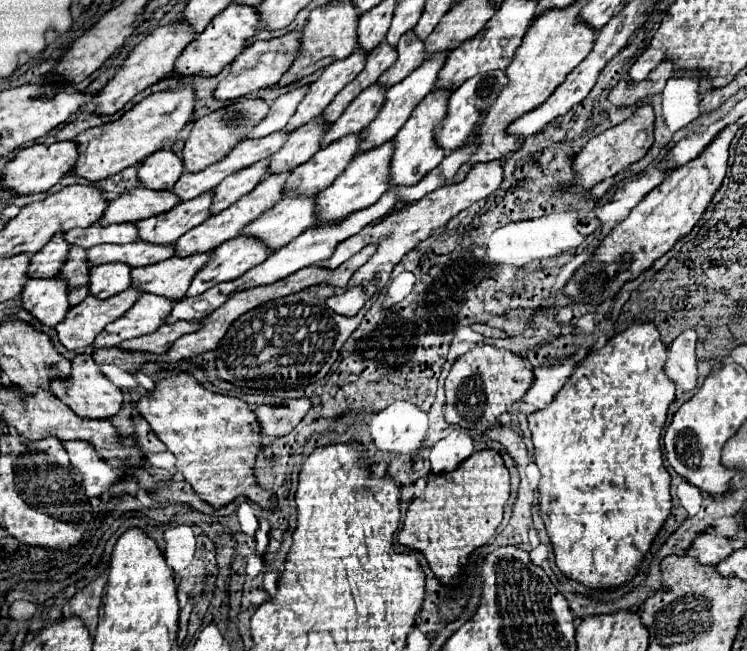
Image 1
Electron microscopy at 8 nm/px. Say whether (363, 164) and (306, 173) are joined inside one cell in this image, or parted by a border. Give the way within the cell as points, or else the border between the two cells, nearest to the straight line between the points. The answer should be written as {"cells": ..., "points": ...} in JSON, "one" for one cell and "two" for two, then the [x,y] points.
{"cells":"two","points":[[318,193],[331,186],[339,176],[342,176],[343,172],[346,172],[351,160],[354,160],[355,156],[358,156],[361,152]]}

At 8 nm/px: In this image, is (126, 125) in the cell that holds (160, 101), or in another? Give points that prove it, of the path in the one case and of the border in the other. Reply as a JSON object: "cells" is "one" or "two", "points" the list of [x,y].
{"cells":"one","points":[[139,112]]}

